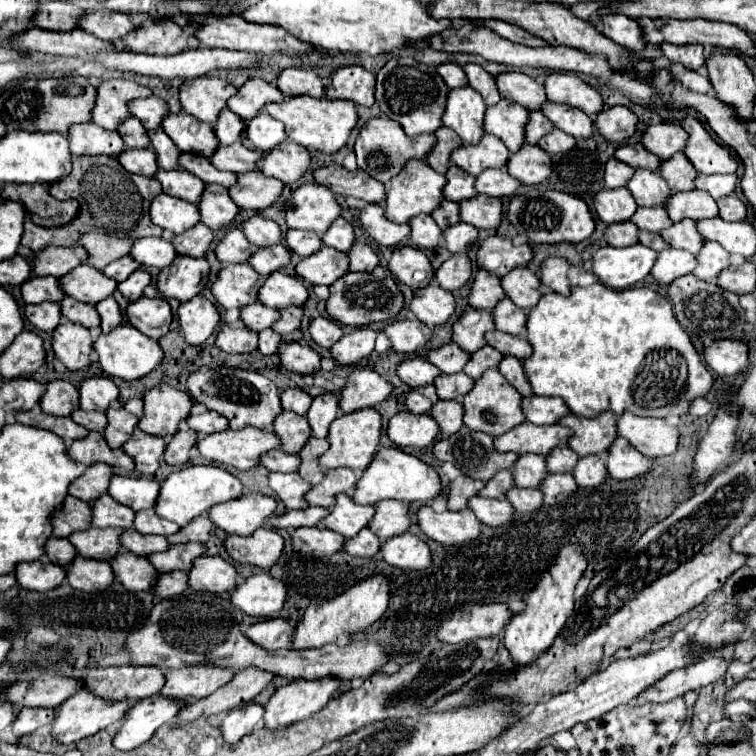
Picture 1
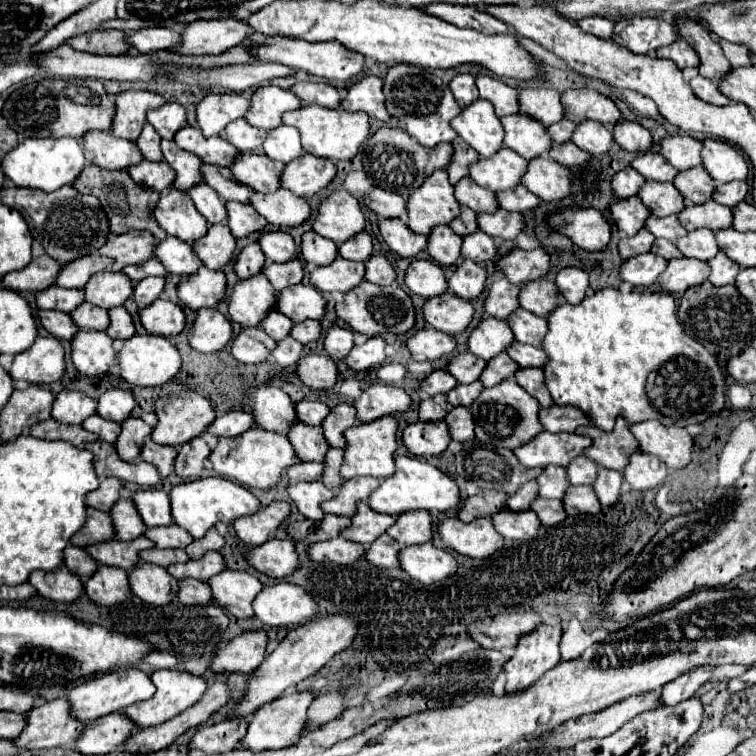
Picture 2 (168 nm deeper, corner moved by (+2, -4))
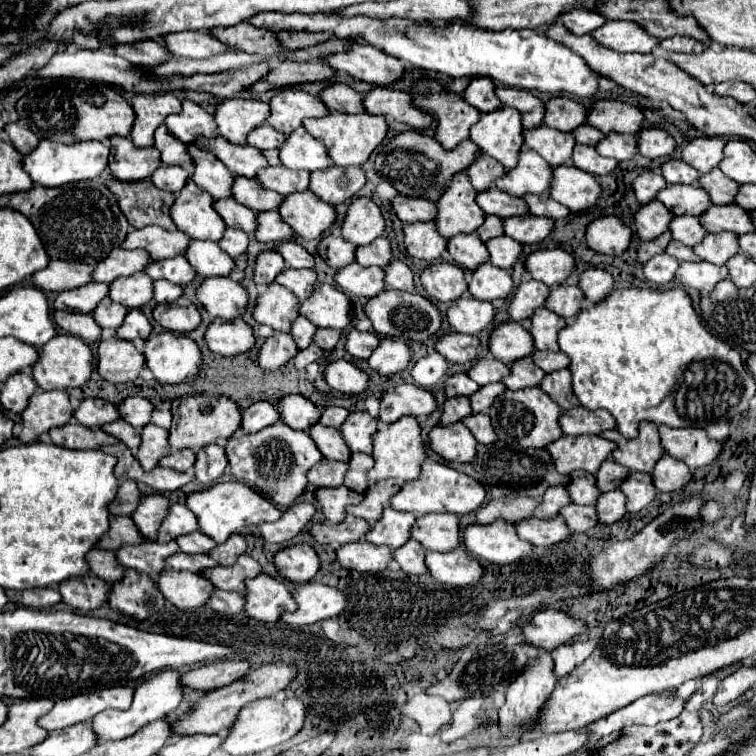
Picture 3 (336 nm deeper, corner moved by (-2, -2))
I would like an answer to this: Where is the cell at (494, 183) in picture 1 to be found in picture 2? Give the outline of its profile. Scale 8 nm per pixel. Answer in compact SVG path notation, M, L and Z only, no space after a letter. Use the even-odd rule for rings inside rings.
M517 185L515 189L507 189L497 193L497 201L501 205L501 209L507 211L533 211L535 207L541 205L541 199L537 195L533 195L527 187Z

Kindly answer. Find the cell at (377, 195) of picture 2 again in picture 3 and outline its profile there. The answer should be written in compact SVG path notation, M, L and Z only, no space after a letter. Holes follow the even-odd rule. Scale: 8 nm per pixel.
M397 195L391 201L391 207L395 211L395 215L403 221L403 223L415 223L415 221L431 221L435 217L435 203L427 201L427 199L411 199L411 197L403 197Z

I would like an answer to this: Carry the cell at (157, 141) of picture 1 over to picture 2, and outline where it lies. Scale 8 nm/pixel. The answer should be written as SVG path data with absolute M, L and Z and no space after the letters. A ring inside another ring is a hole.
M161 141L161 151L165 155L165 161L177 171L177 179L173 183L177 189L187 191L193 185L203 183L203 175L199 173L203 161L195 153L179 149L175 141Z

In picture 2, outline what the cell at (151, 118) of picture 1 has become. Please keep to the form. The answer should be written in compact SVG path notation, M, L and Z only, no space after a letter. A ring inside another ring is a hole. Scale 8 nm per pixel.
M165 103L161 109L147 113L147 123L151 123L163 139L173 139L179 129L187 127L187 115L183 105Z

